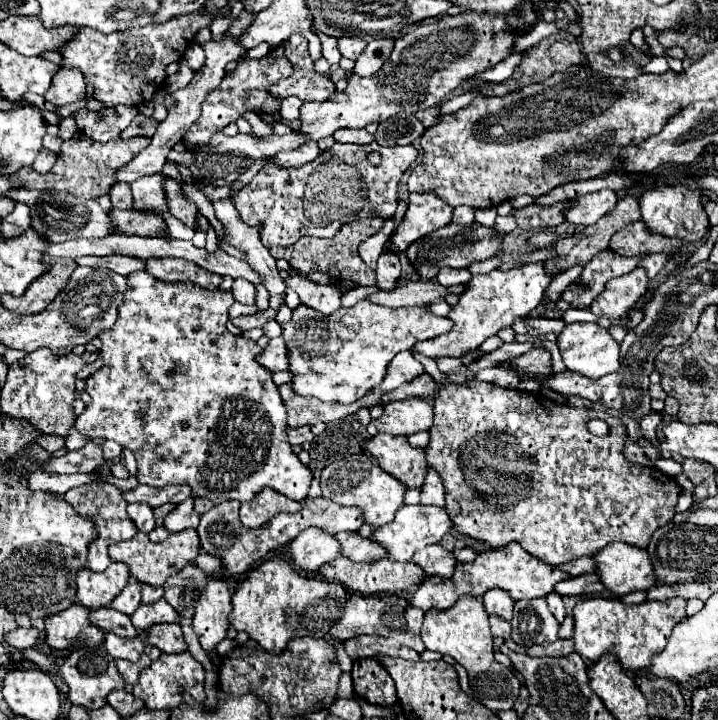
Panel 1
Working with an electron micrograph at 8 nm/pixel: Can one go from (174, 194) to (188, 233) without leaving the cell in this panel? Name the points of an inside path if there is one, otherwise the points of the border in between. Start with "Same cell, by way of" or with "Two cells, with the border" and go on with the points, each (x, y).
Two cells, with the border (168, 211), (170, 211), (172, 215), (174, 215), (178, 220), (182, 221), (186, 226), (195, 229)

